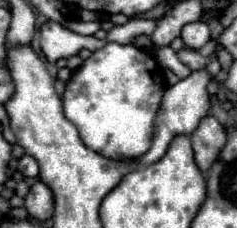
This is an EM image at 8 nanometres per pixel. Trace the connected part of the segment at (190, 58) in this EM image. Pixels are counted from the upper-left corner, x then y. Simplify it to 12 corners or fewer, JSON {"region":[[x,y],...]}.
{"region":[[183,47],[177,53],[179,61],[189,69],[207,65],[199,51]]}

